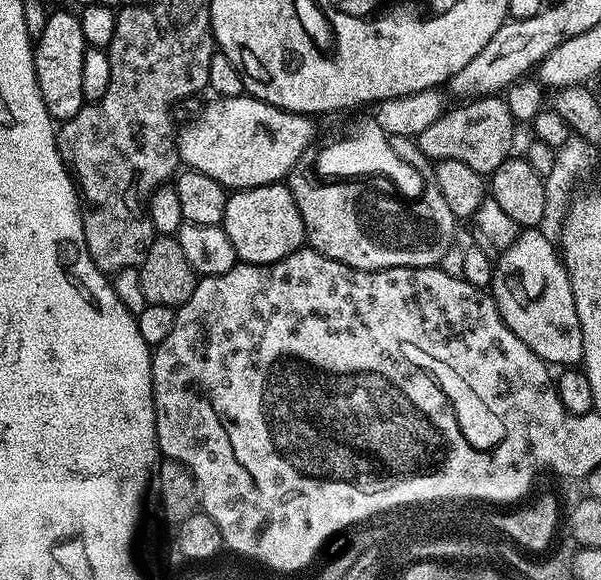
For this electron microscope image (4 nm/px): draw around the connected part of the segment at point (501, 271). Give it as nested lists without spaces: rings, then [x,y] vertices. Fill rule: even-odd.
[[[527,227],[520,232],[508,249],[499,254],[491,270],[491,284],[489,292],[499,309],[501,319],[533,351],[546,361],[548,366],[575,367],[583,359],[583,336],[581,335],[581,323],[577,319],[577,307],[573,299],[573,287],[571,277],[567,273],[567,267],[563,264],[563,258],[556,242],[551,241],[543,234],[539,227]]]

